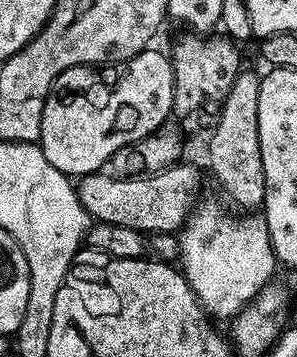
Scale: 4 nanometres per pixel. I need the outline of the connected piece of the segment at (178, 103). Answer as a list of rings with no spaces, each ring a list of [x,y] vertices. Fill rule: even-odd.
[[[184,33],[184,36],[173,45],[170,50],[172,60],[172,72],[174,73],[174,101],[172,102],[173,112],[178,116],[192,115],[195,111],[203,109],[207,103],[219,104],[230,93],[230,85],[234,85],[237,75],[242,70],[240,55],[237,44],[227,37],[212,39],[216,37],[205,37],[200,33]]]

